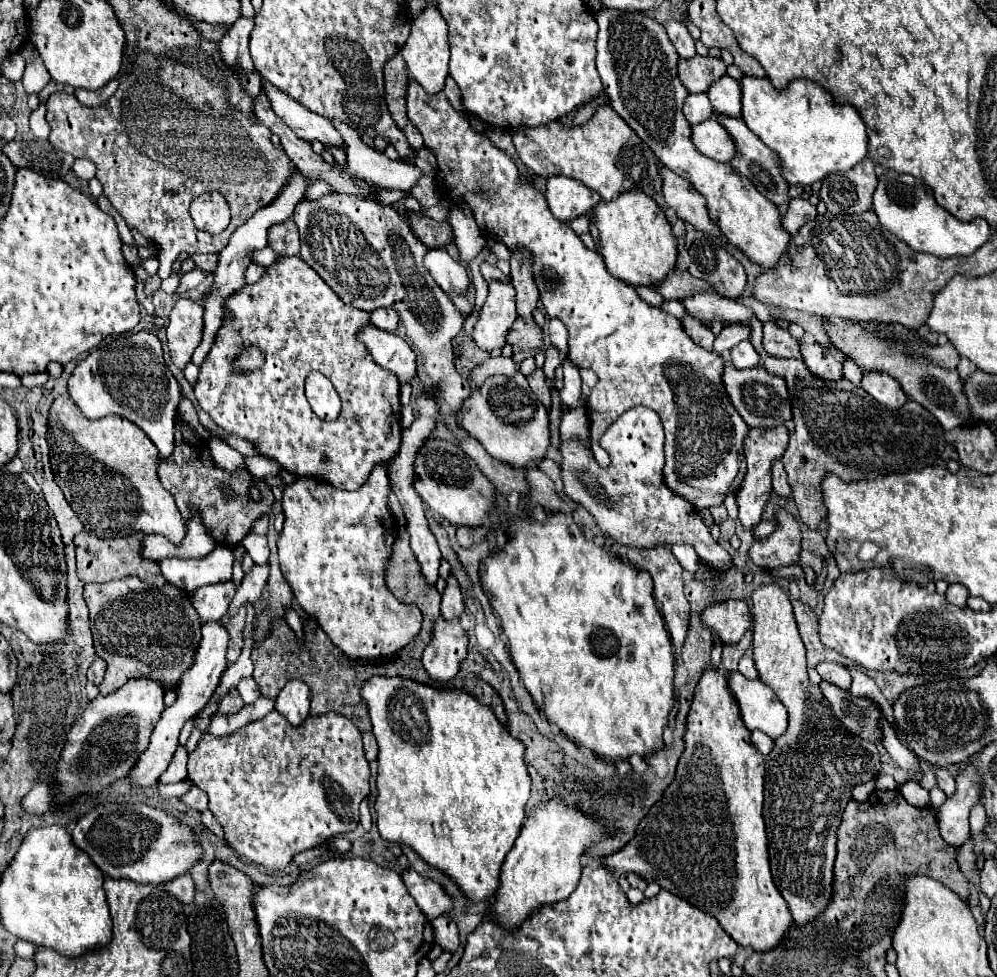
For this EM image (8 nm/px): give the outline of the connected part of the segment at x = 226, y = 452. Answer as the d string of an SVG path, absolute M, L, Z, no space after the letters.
M217 437L209 439L209 453L213 463L227 473L246 469L243 455L235 451L233 447L229 447L223 439L217 439Z

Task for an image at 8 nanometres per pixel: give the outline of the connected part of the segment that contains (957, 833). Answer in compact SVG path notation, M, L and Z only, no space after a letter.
M965 767L955 775L957 793L945 799L943 805L933 807L939 833L951 847L961 847L969 839L969 811L979 803L981 777L973 767Z

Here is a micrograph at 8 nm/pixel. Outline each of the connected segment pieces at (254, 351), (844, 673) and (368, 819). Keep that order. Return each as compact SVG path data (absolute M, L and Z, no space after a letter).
M245 347L239 355L237 355L237 359L233 361L233 369L237 371L237 373L249 373L251 369L259 369L259 367L263 367L263 363L265 363L265 355L261 353L261 349L257 349L257 347Z
M823 661L815 669L817 669L817 673L821 675L823 681L839 685L841 689L849 689L851 687L851 675L849 675L847 667L839 665L839 663L827 663L827 661Z
M363 799L363 801L361 801L359 811L360 811L359 823L363 826L365 831L370 831L373 826L372 824L373 822L370 803L369 801L367 801L367 799Z

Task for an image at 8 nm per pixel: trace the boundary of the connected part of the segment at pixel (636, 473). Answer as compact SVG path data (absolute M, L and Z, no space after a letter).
M631 407L627 409L603 435L603 449L611 455L611 465L607 469L601 469L591 453L589 441L561 441L561 479L563 479L563 491L569 499L585 507L593 519L597 521L597 527L607 533L613 541L633 547L633 549L653 549L655 545L675 545L675 543L687 543L693 545L701 559L705 559L709 565L717 567L719 571L727 571L733 567L729 553L711 537L709 527L699 517L699 511L681 495L673 493L665 481L663 481L663 425L659 415L649 407Z

